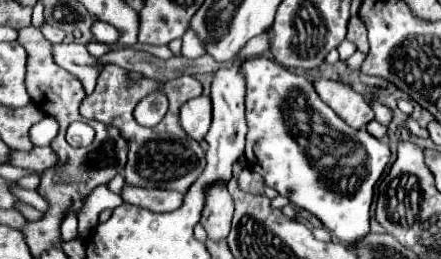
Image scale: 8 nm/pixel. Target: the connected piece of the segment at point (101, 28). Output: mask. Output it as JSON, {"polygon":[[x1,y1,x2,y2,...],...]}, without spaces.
{"polygon":[[96,21,96,25,92,27,92,33,98,41,104,41,104,43,114,43,116,41,116,29,112,29,112,25,104,25,104,23]]}

